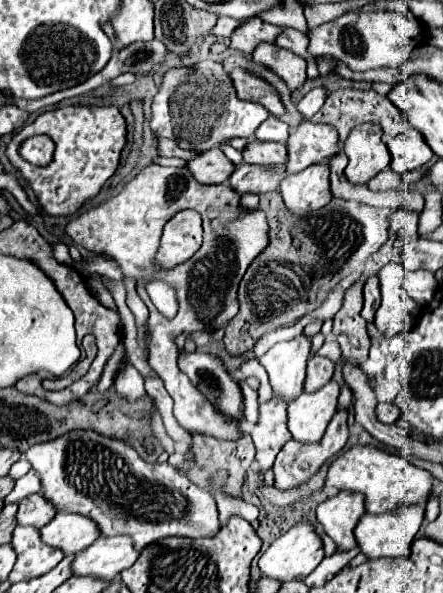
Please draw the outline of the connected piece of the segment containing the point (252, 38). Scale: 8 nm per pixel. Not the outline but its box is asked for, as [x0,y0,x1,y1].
[231,18,283,56]

